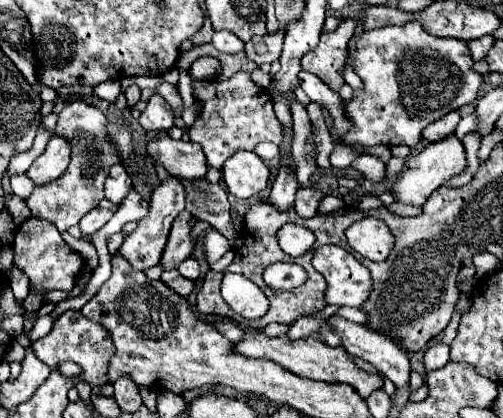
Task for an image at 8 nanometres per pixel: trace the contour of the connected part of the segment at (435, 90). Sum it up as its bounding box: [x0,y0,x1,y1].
[341,20,483,148]

